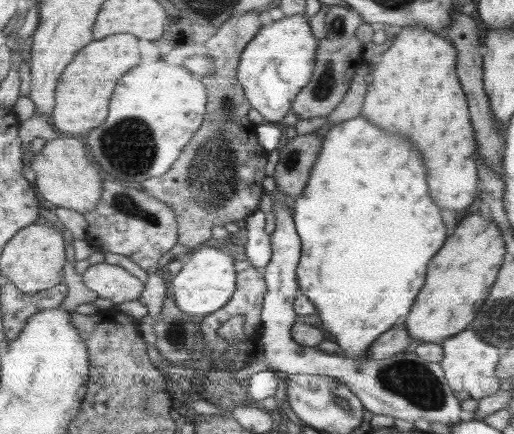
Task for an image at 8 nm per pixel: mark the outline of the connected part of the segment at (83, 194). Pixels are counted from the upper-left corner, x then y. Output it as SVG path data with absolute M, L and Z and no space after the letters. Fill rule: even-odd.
M61 134L60 138L48 140L45 146L34 154L30 166L37 175L35 186L48 202L81 214L94 210L102 192L101 176L99 176L101 172L97 166L89 162L83 144L77 138Z

